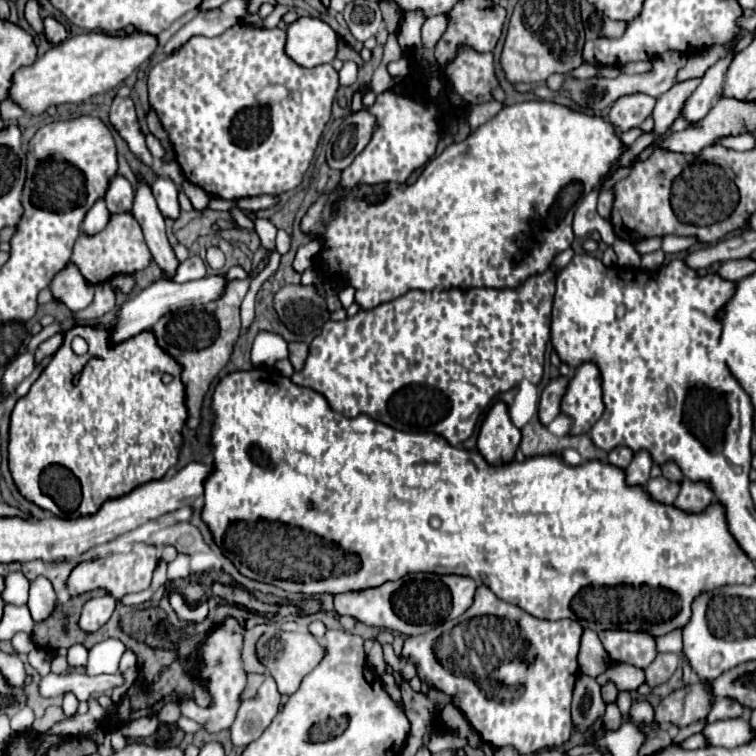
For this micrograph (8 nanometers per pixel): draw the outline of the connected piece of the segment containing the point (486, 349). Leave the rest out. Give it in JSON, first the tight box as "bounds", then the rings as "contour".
{"bounds":[290,269,554,445],"contour":[[[548,269],[542,275],[530,277],[520,289],[470,289],[460,293],[460,289],[452,289],[452,291],[408,291],[406,295],[382,303],[370,311],[358,311],[354,317],[344,319],[344,321],[328,321],[322,327],[322,333],[318,337],[314,337],[314,341],[310,343],[310,355],[306,359],[306,365],[302,371],[294,373],[290,379],[296,385],[302,387],[310,387],[318,393],[322,393],[330,407],[346,417],[358,417],[358,415],[368,415],[384,425],[390,425],[394,429],[400,431],[412,431],[412,433],[436,433],[440,437],[444,437],[450,445],[460,445],[464,443],[472,433],[474,427],[480,419],[480,415],[490,407],[492,399],[512,387],[518,387],[522,379],[528,379],[530,383],[538,385],[542,375],[544,375],[544,351],[546,351],[546,343],[550,339],[550,325],[548,325],[548,317],[550,317],[550,309],[552,309],[552,293],[554,293],[554,273]]]}

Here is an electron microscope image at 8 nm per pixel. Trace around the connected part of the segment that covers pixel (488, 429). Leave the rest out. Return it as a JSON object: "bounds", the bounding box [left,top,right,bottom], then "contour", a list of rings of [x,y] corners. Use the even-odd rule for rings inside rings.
{"bounds":[478,401,520,465],"contour":[[[498,401],[480,425],[478,451],[490,465],[504,465],[514,459],[518,445],[520,429],[510,421],[508,407]]]}

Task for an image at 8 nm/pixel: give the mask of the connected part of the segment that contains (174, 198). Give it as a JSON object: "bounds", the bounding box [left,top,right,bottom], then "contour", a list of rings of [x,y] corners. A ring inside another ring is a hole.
{"bounds":[152,177,180,219],"contour":[[[156,177],[154,185],[152,185],[152,193],[154,199],[158,203],[160,213],[166,219],[178,219],[180,217],[180,205],[178,205],[178,189],[176,185],[166,179],[166,177]]]}

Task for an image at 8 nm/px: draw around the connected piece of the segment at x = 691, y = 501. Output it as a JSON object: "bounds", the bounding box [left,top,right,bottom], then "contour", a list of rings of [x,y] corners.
{"bounds":[674,479,714,513],"contour":[[[684,479],[680,493],[674,501],[674,507],[678,507],[684,513],[700,513],[712,501],[714,501],[714,493],[706,483],[692,483],[692,481]]]}

